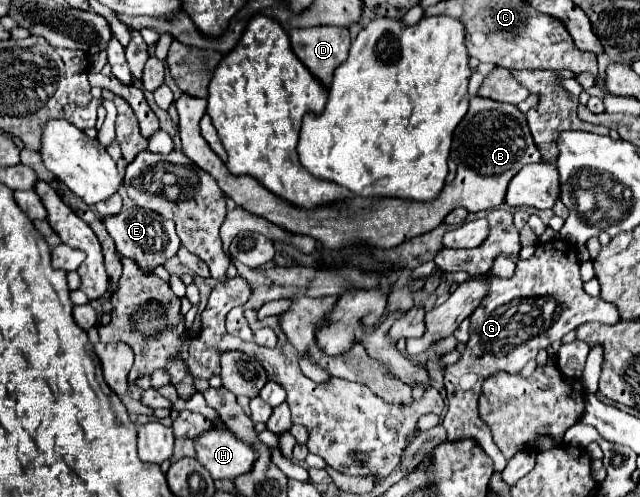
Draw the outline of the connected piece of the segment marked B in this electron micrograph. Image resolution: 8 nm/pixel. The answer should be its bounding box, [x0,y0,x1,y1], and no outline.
[175,95,543,249]

